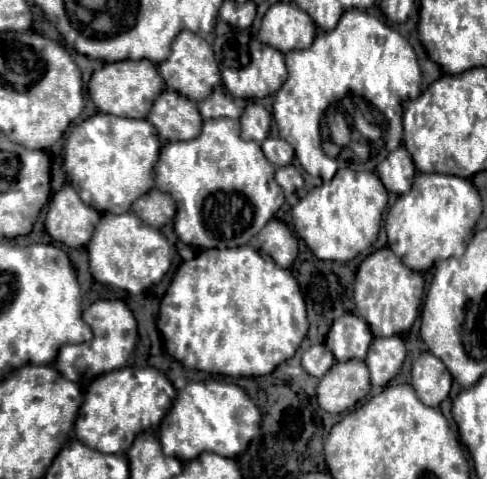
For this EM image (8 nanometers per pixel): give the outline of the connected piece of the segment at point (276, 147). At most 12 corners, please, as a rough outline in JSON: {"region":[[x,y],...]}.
{"region":[[281,138],[261,144],[267,160],[287,166],[293,160],[293,146]]}

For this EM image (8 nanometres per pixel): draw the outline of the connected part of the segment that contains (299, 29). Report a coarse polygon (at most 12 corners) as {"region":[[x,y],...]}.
{"region":[[277,2],[257,38],[281,52],[309,48],[315,24],[297,4]]}

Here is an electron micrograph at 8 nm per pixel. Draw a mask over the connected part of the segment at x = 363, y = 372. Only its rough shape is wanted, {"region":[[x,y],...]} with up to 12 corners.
{"region":[[363,360],[335,362],[317,386],[325,412],[351,410],[369,394]]}

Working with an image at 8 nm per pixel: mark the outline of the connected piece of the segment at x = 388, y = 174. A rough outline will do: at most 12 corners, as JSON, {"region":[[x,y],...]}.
{"region":[[399,146],[377,174],[389,192],[409,192],[415,166],[407,148]]}

